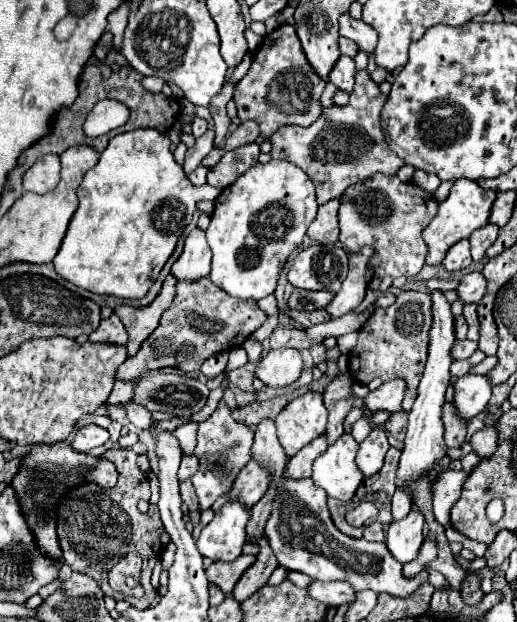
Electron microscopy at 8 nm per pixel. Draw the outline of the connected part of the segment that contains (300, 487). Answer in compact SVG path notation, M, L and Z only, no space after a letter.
M266 419L258 425L256 435L254 435L254 445L252 445L252 459L258 461L262 467L266 467L270 471L270 487L276 487L278 493L272 501L272 511L270 517L264 525L264 535L278 559L280 565L284 565L290 571L300 571L304 575L308 575L310 579L318 579L318 581L346 581L350 583L356 591L364 591L364 589L372 589L376 593L388 593L392 597L410 597L420 585L424 585L428 581L428 571L420 571L416 577L406 579L402 575L402 565L396 563L396 559L392 559L392 555L388 555L388 549L384 547L384 543L370 543L366 539L352 539L344 533L340 533L330 515L328 515L328 507L326 507L326 491L316 487L312 483L312 479L288 479L284 477L286 471L286 463L288 463L288 455L284 453L284 449L280 447L278 439L276 439L276 427L274 421Z

